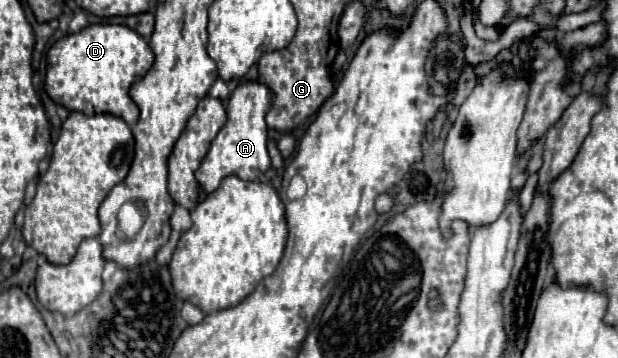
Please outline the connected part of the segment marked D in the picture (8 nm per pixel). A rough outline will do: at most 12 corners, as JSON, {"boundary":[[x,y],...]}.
{"boundary":[[91,24],[47,52],[45,92],[67,110],[113,114],[153,66],[125,25]]}

